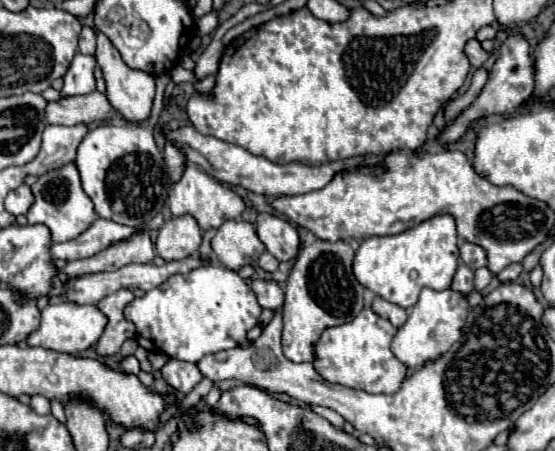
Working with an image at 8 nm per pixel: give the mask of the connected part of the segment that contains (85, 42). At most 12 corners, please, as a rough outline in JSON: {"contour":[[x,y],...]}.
{"contour":[[83,27],[79,35],[79,53],[95,53],[95,31]]}

